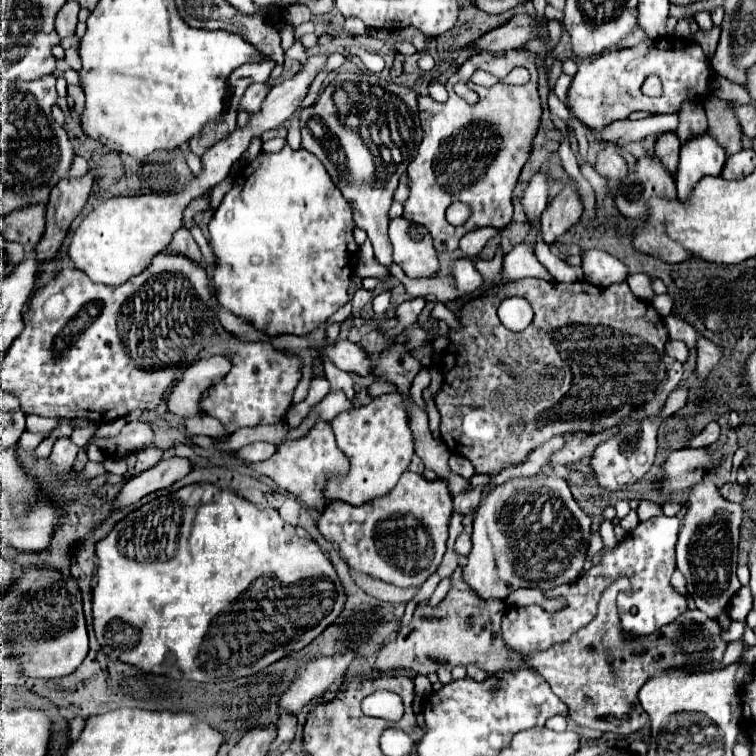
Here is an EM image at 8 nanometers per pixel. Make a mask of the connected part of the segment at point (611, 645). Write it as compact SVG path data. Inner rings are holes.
M629 577L615 579L601 593L595 619L585 629L577 631L577 635L569 639L569 645L557 645L531 655L527 667L533 667L545 677L553 693L567 703L573 721L583 727L625 737L639 731L649 721L649 713L641 707L637 697L647 679L669 669L691 673L713 671L711 663L721 663L727 643L723 641L723 629L717 619L711 619L699 609L687 609L673 623L667 623L651 635L627 633L621 629L615 603L619 591L631 593Z

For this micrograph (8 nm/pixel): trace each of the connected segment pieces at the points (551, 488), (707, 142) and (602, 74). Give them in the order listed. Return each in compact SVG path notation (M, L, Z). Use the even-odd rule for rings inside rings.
M541 475L541 479L537 477L521 477L521 479L513 479L507 481L503 485L497 487L497 495L489 495L489 499L481 499L481 505L475 511L475 521L473 521L473 549L467 555L467 565L463 567L463 579L465 583L483 599L505 599L513 589L519 587L535 587L535 589L549 589L557 583L569 583L569 579L577 579L577 575L581 575L583 571L583 561L585 561L585 553L587 553L587 545L589 545L589 527L591 527L591 519L581 511L581 507L575 503L569 485L565 485L565 479L561 477L545 477Z
M707 133L681 145L681 159L675 175L679 201L687 201L689 193L705 175L721 175L725 159L725 151Z
M643 39L639 45L631 47L631 49L613 49L607 51L605 55L593 59L591 63L581 63L571 85L567 91L567 107L569 111L589 129L589 131L603 131L607 129L613 121L621 121L627 119L633 111L647 111L647 113L677 113L681 109L681 105L685 101L697 101L707 97L707 91L711 93L711 71L709 71L709 59L703 53L701 45L689 39L683 39L683 43L679 39L655 39L647 41ZM649 75L657 75L663 83L663 95L653 99L641 93L641 83L649 77Z

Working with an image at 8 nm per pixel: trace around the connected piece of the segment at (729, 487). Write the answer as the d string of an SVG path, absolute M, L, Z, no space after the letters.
M725 483L720 492L725 499L729 499L729 501L739 501L739 503L749 497L749 491L747 491L743 485L739 485L739 483Z

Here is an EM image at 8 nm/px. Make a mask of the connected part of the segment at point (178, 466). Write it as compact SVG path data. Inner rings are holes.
M163 457L155 467L129 477L129 481L123 485L123 489L117 495L115 507L127 507L135 501L139 501L141 497L145 497L151 491L157 489L165 489L171 483L183 479L185 475L189 475L193 469L189 459L183 457Z

